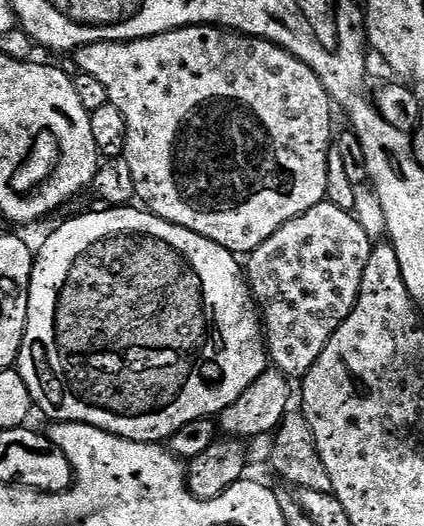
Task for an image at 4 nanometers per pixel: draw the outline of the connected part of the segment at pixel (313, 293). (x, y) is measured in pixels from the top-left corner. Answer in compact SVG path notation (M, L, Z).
M324 199L317 207L282 225L246 258L245 276L261 314L267 355L270 364L284 377L301 379L305 376L309 367L317 363L317 355L325 351L325 343L329 343L333 331L345 323L357 303L361 279L365 275L365 263L369 263L372 248L372 239L365 235L365 227L361 227L354 212L341 211L341 207L333 207Z

